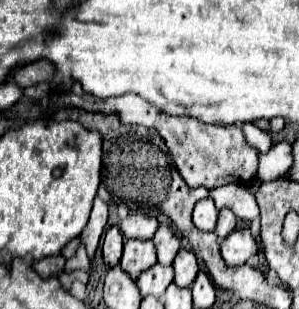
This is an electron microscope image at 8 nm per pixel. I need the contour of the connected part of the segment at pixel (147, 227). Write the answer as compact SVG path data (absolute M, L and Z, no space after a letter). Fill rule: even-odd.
M132 213L120 223L124 239L152 239L158 229L158 221L144 213Z

